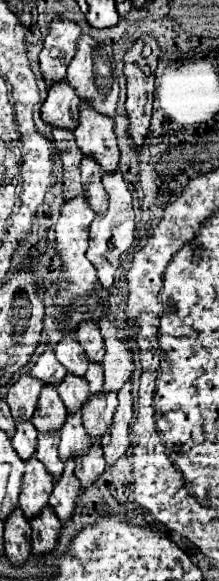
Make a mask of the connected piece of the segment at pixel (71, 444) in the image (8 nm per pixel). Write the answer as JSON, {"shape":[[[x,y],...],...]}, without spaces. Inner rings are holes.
{"shape":[[[79,412],[67,416],[59,434],[61,434],[59,456],[63,456],[63,462],[67,462],[71,456],[81,456],[91,446],[91,440],[83,428]]]}

